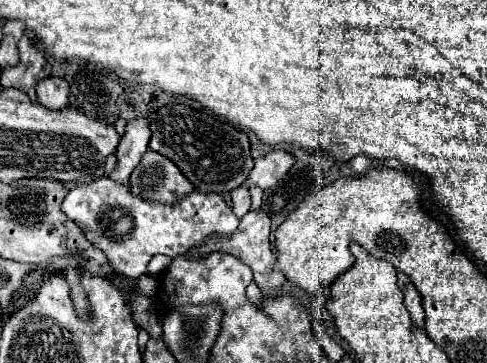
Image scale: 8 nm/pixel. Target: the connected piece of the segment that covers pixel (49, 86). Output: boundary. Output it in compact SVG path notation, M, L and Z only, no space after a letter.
M46 77L36 85L36 95L44 107L58 111L60 107L68 105L70 87L62 77Z

